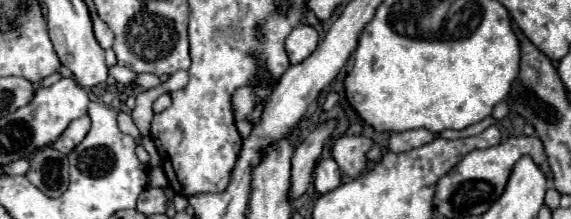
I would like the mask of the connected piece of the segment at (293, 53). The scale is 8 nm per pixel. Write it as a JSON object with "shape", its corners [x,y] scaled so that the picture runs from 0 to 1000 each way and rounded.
{"shape":[[[522,114],[501,178],[501,242],[508,288],[529,288],[557,205],[557,142],[543,114]]]}

